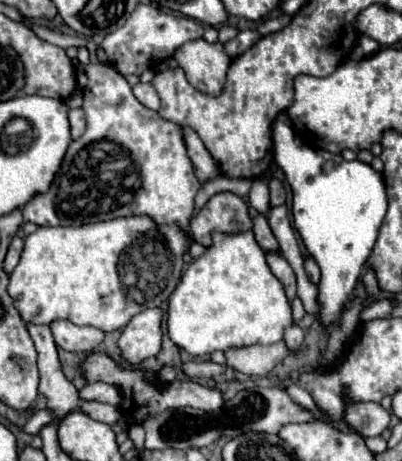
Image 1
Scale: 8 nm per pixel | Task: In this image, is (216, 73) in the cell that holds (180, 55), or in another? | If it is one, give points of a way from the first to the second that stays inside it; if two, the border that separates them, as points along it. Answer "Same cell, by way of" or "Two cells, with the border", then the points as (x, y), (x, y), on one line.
Same cell, by way of (207, 70)

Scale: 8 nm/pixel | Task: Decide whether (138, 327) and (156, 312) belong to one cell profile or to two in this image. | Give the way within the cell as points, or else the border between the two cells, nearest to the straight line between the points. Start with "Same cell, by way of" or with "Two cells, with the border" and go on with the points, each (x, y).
Same cell, by way of (145, 319)

